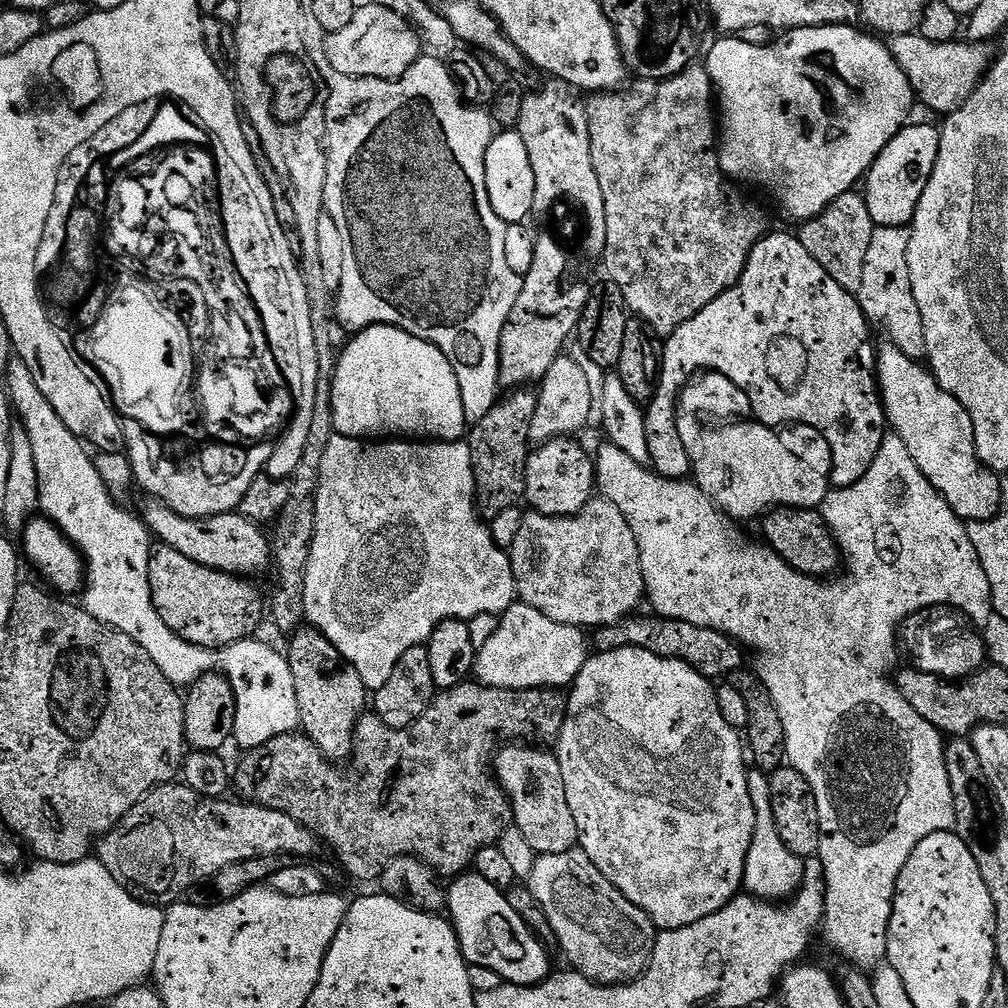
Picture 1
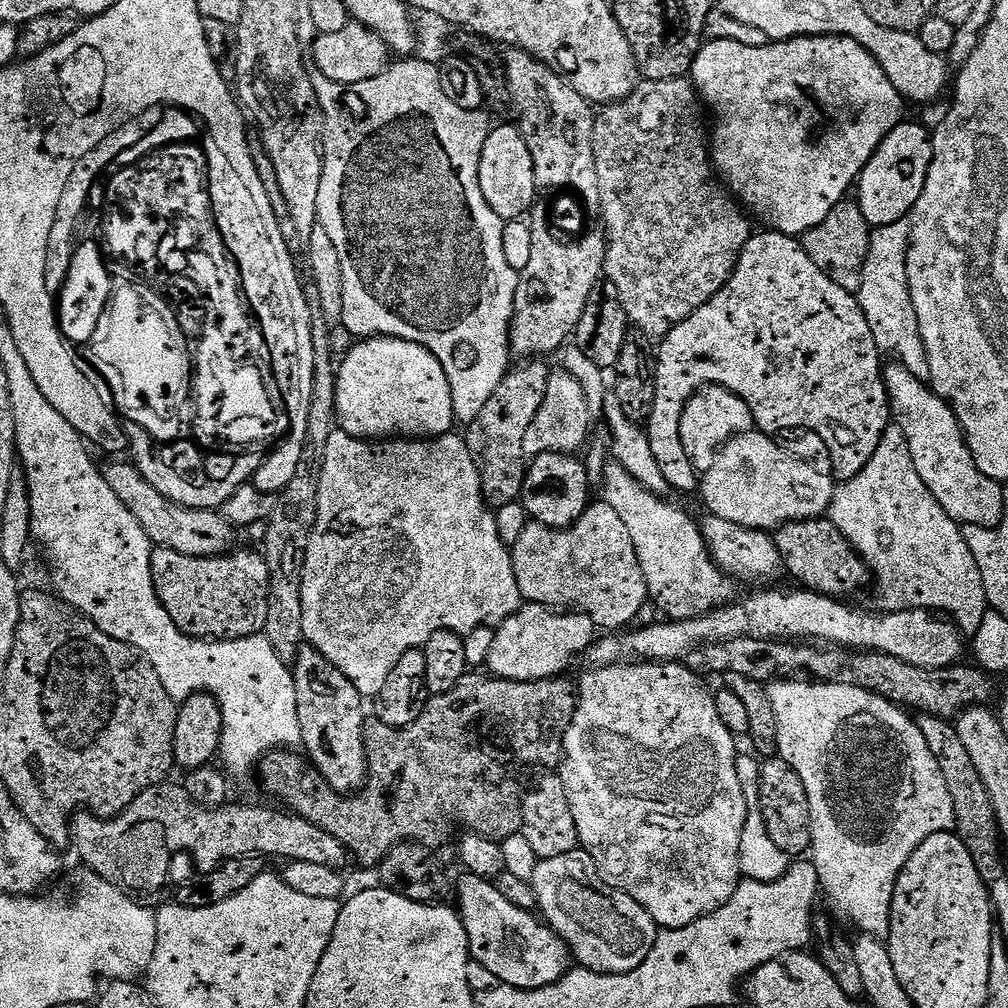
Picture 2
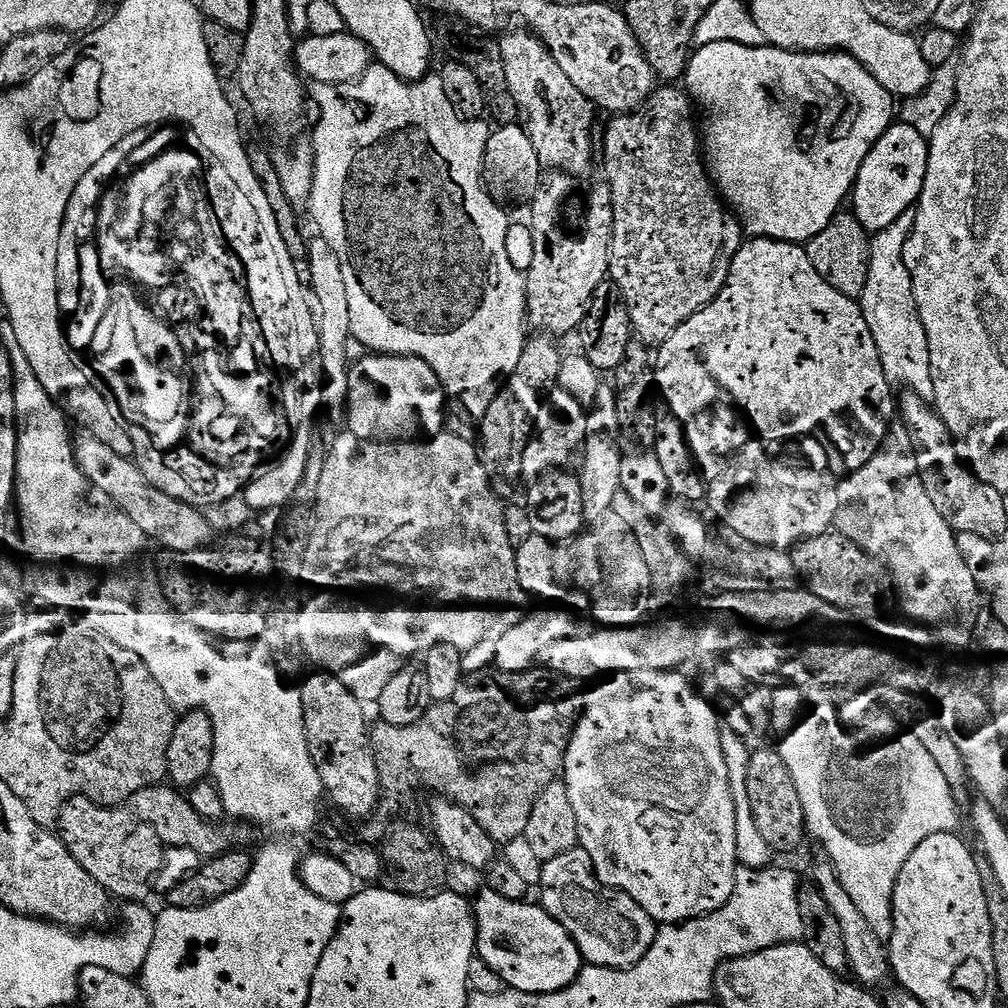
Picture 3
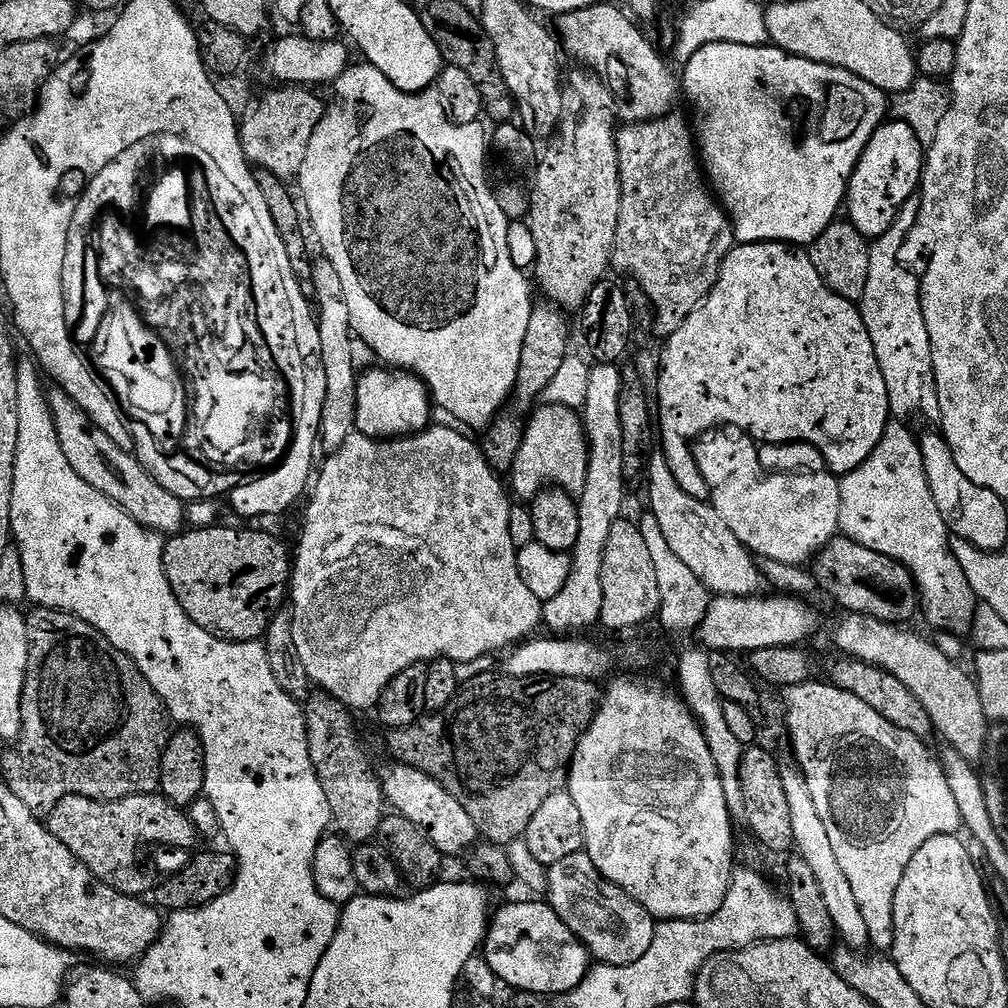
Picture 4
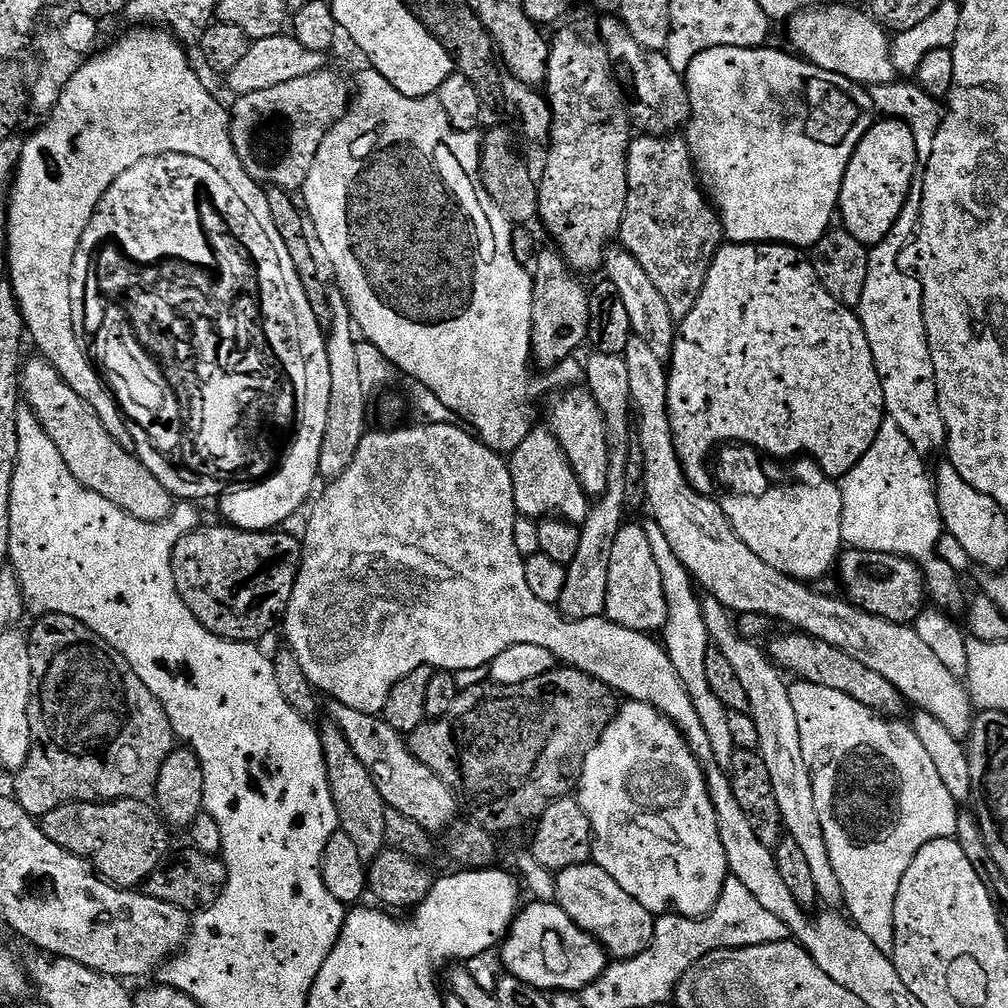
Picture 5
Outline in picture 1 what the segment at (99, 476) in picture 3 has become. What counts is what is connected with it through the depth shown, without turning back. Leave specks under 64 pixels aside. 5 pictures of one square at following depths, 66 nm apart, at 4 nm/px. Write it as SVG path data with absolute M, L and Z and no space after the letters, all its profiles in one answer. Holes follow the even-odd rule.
M149 499L147 503L142 512L143 524L159 543L178 550L178 554L186 554L186 558L207 568L245 578L257 578L273 567L272 546L259 523L235 511L204 519L182 517L159 500Z

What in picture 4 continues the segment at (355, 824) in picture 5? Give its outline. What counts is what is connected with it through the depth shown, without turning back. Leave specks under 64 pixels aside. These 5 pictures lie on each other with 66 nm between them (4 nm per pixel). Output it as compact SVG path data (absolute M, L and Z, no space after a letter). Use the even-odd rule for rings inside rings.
M327 694L313 695L304 708L308 749L312 752L322 790L326 790L326 800L330 802L333 825L349 843L359 846L371 843L379 835L386 815L386 801L383 781L372 768L351 716L351 711L340 700Z

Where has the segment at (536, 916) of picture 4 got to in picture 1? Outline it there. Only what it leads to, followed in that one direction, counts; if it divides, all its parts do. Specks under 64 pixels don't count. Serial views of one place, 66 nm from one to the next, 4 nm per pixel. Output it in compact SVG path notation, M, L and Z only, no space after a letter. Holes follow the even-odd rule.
M461 874L447 885L446 891L446 912L469 965L486 966L486 970L494 970L501 981L509 984L540 984L548 979L549 949L522 922L501 889L490 886L481 876Z

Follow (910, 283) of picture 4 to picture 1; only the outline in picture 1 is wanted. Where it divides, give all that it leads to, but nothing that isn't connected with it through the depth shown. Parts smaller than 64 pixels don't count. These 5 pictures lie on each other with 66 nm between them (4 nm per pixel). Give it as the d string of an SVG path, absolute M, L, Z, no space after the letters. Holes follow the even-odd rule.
M886 226L876 228L870 238L870 250L866 250L866 262L862 266L862 290L858 293L860 308L869 325L881 328L885 332L887 343L898 346L902 354L911 360L923 361L926 356L926 330L922 330L922 313L918 311L918 302L914 302L914 294L910 286L910 266L906 266L906 250L910 250L911 227L895 228Z

